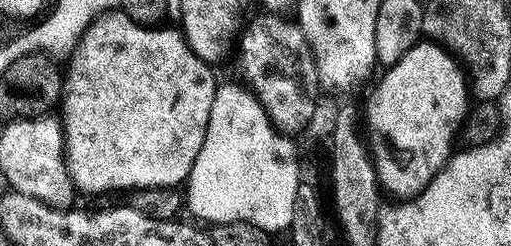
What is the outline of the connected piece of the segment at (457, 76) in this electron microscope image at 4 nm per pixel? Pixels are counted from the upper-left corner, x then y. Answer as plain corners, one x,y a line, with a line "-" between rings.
418,41
411,49
407,49
407,53
403,53
403,57
399,57
399,61
395,61
395,65
384,68
383,74
385,74
385,76
378,81
377,88
373,91
373,96
365,103
365,123
363,119
363,127
367,132
369,154
373,158
373,169
377,174
377,182
380,190
384,192
384,194
386,191
387,194
394,195
394,200
408,201
414,199
416,195
420,195
423,189
427,189
427,185
433,181
433,178
439,174
445,167
445,164
449,162
449,156
454,154
455,146
453,147
453,142
455,144
458,142
462,123
471,107
471,88
467,82
465,68
461,66
457,56
432,41

